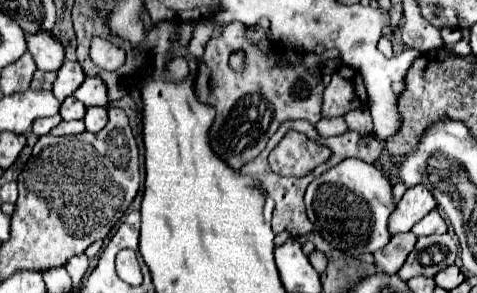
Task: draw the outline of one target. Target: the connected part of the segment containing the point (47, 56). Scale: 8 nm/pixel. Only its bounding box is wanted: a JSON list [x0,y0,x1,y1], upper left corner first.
[27,30,63,70]

